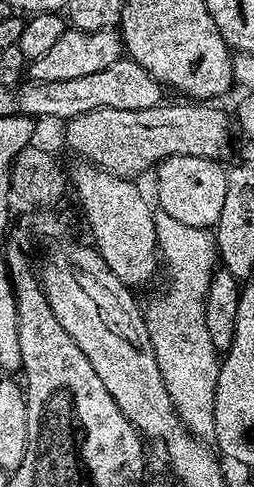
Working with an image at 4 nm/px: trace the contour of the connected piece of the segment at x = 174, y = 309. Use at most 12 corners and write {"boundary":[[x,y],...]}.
{"boundary":[[154,213],[165,294],[143,306],[182,425],[215,432],[212,229]]}

